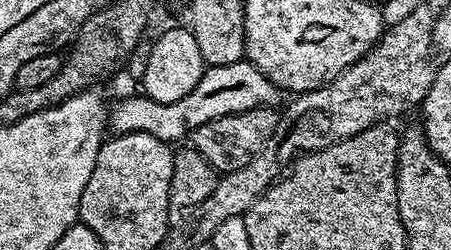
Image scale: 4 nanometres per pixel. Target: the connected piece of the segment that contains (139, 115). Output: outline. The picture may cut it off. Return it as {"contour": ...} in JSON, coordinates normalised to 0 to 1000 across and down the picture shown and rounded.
{"contour":[[[548,240],[503,256],[494,268],[466,264],[455,296],[406,384],[406,400],[379,400],[379,416],[353,416],[344,400],[306,384],[306,392],[268,392],[259,412],[244,420],[237,440],[237,504],[253,540],[288,536],[290,528],[326,528],[353,560],[377,576],[417,556],[419,532],[468,480],[486,480],[506,456],[548,448],[568,424],[616,420],[614,404],[627,392],[625,364],[614,356],[574,272],[565,272]]]}

